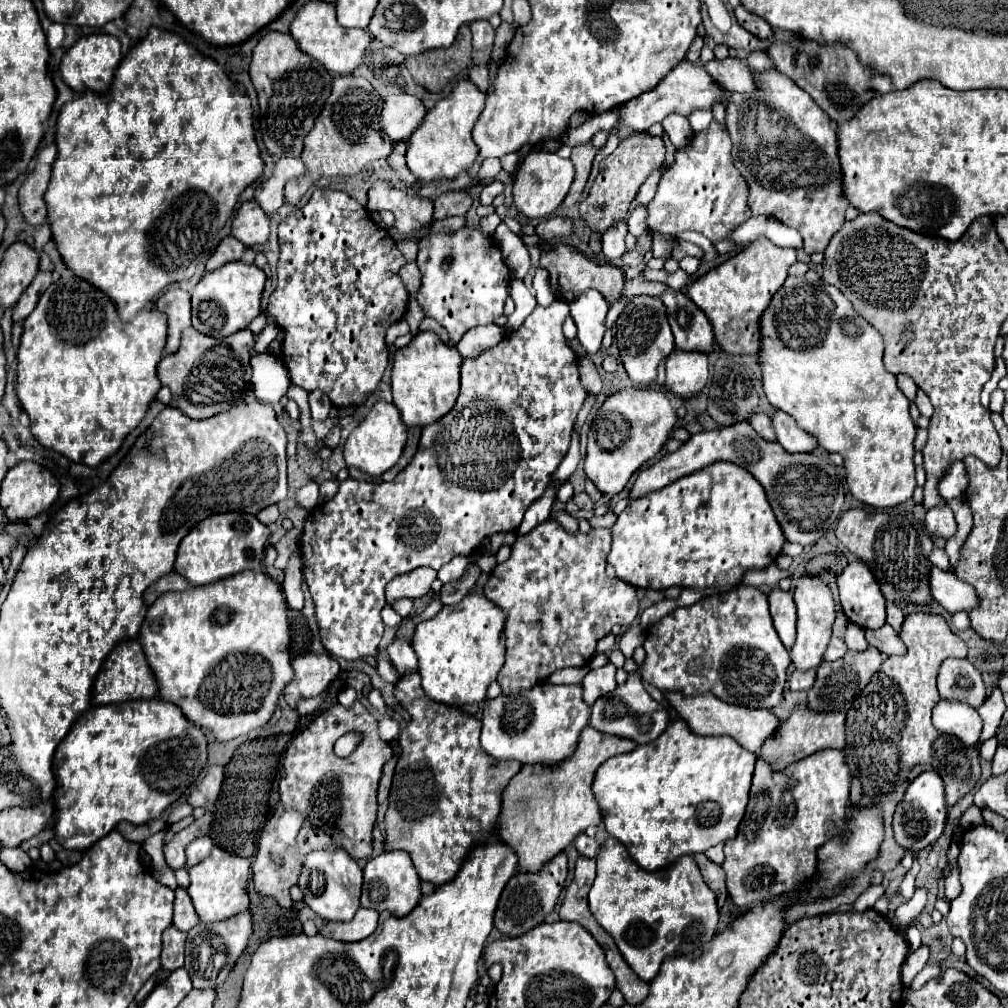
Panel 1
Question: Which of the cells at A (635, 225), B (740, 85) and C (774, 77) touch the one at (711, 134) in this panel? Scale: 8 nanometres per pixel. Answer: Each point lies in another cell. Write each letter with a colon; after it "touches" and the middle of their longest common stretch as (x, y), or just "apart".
A: touches (645, 218)
B: apart
C: touches (737, 171)

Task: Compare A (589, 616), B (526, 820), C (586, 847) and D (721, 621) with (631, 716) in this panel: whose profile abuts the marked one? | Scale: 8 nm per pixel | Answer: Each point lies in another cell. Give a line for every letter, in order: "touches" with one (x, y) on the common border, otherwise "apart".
A: apart
B: touches (612, 734)
C: apart
D: touches (640, 676)

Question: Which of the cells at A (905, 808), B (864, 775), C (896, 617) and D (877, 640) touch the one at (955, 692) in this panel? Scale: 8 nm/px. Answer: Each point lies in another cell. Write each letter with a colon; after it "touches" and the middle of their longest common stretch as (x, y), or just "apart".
A: apart
B: touches (938, 672)
C: apart
D: apart

